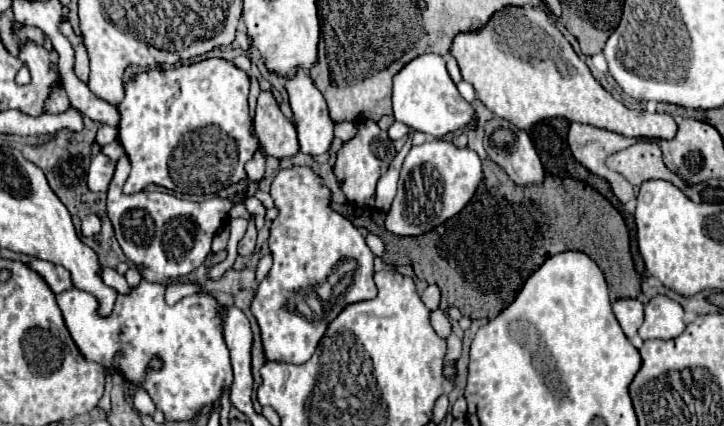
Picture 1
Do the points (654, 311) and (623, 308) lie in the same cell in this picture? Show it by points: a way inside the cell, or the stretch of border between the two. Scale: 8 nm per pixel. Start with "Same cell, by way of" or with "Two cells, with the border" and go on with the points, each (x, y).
Two cells, with the border (641, 341), (640, 335), (638, 334), (638, 330), (644, 321), (645, 301)

